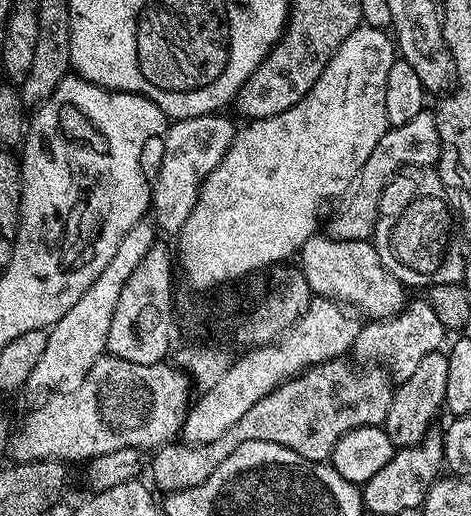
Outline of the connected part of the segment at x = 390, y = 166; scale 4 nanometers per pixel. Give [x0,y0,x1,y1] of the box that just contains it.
[330,108,441,241]

